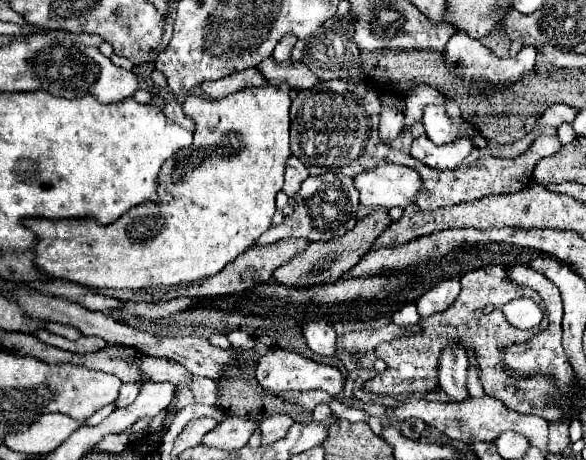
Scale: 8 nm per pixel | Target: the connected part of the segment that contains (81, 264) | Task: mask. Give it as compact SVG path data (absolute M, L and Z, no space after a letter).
M265 83L261 87L247 87L223 99L203 99L189 95L183 103L187 117L195 121L193 143L189 149L175 153L171 169L161 169L157 175L159 205L137 205L117 221L101 225L95 219L25 219L23 223L33 229L37 243L33 247L35 267L49 279L73 281L85 287L157 287L191 283L219 273L239 253L249 249L253 241L271 227L275 209L275 195L283 187L285 161L289 149L289 87Z

